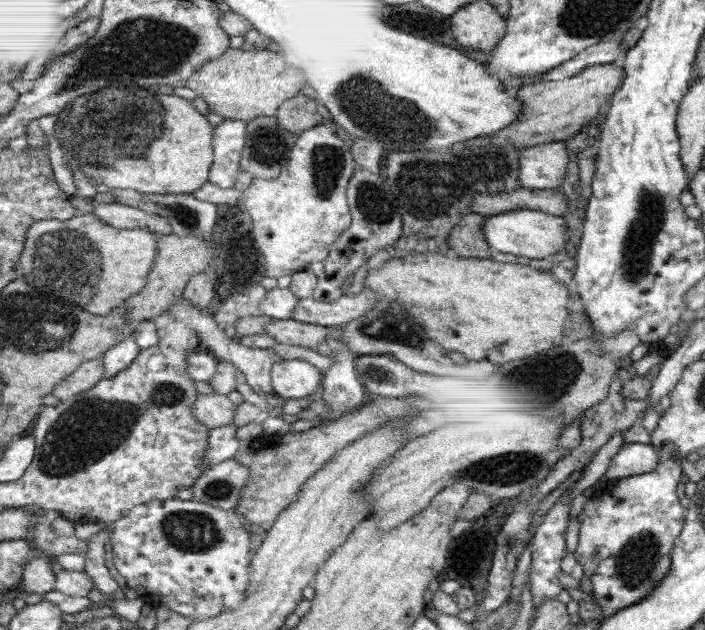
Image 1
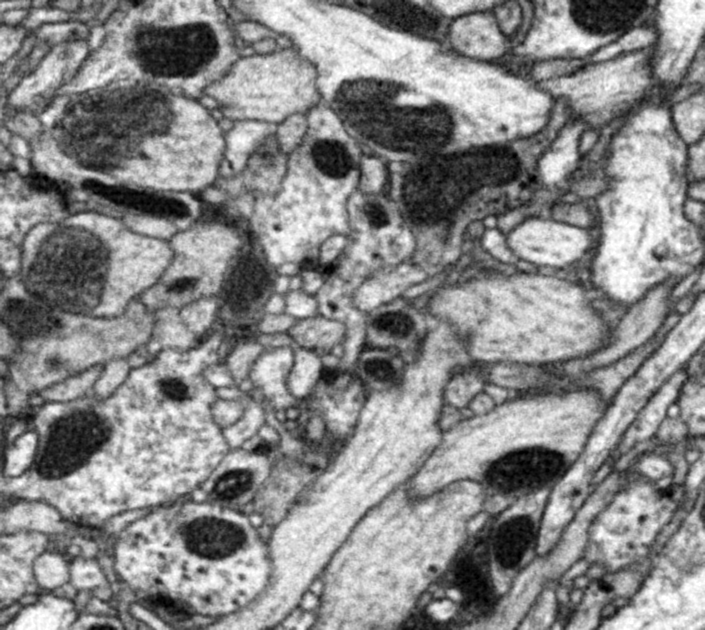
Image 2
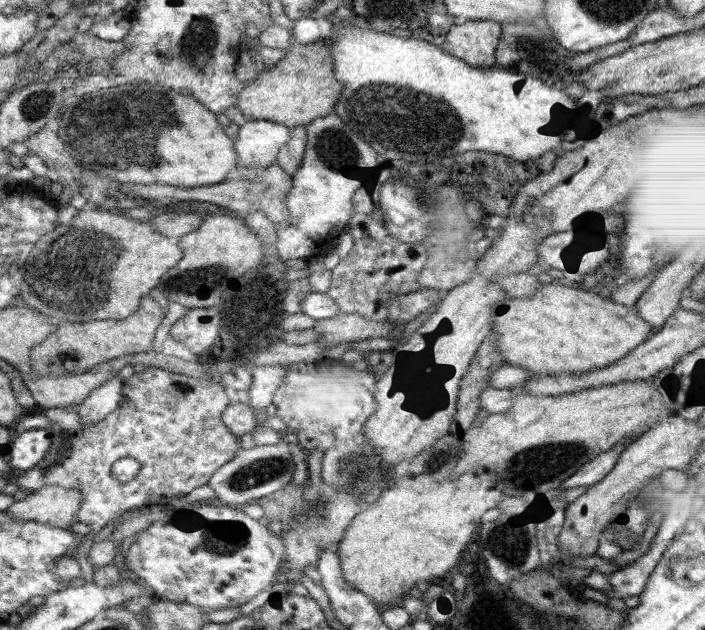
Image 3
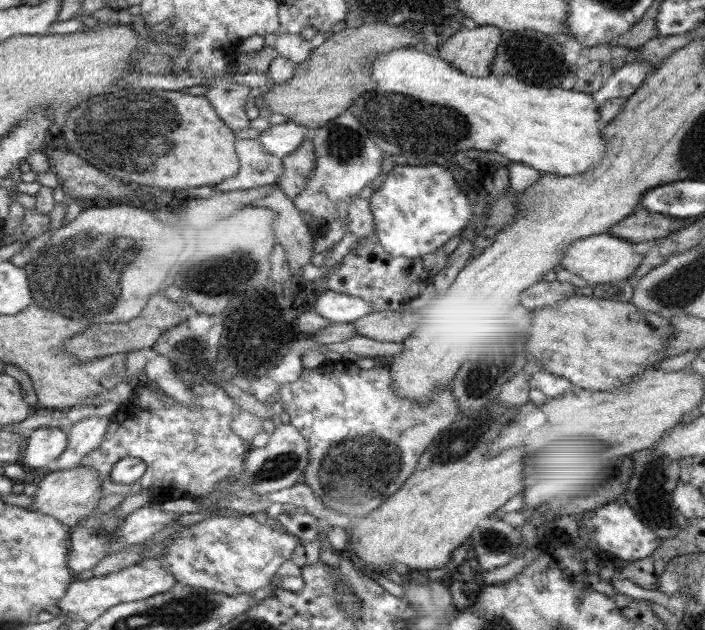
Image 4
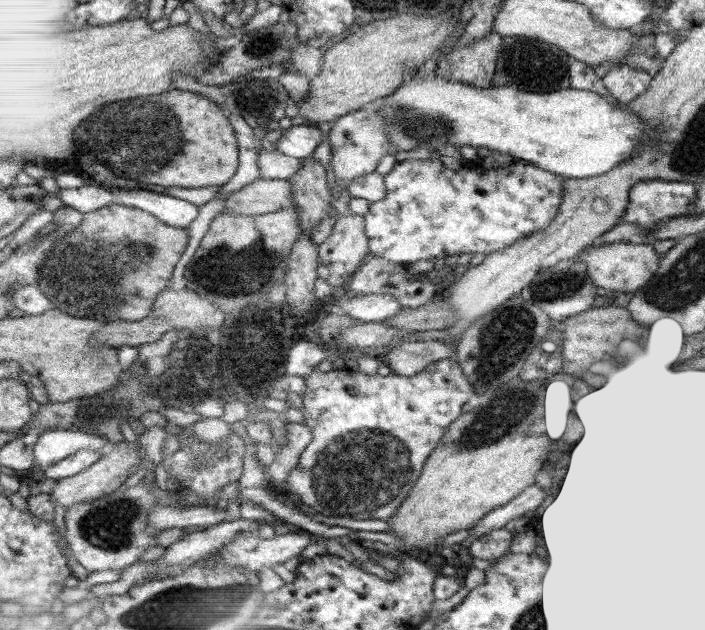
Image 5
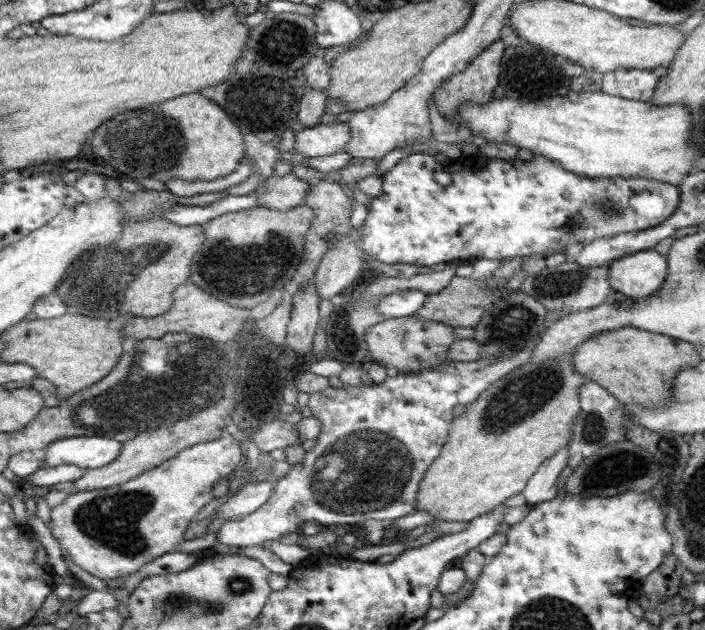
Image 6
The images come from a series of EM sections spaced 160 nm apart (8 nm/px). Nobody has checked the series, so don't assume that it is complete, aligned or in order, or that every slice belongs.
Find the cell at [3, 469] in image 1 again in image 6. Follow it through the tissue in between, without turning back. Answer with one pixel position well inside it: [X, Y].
[91, 453]

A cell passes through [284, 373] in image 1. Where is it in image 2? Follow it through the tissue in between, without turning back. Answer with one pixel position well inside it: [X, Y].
[309, 369]

